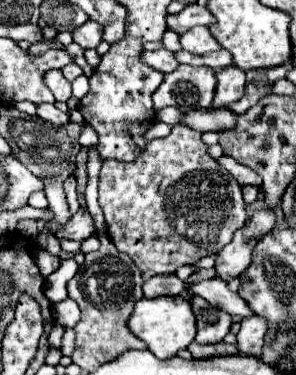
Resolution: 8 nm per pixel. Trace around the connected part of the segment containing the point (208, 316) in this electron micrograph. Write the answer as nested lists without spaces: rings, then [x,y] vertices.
[[[195,296],[191,298],[191,310],[197,320],[197,336],[195,342],[211,344],[221,342],[231,326],[231,314],[221,312],[219,308],[207,304],[207,300]]]

